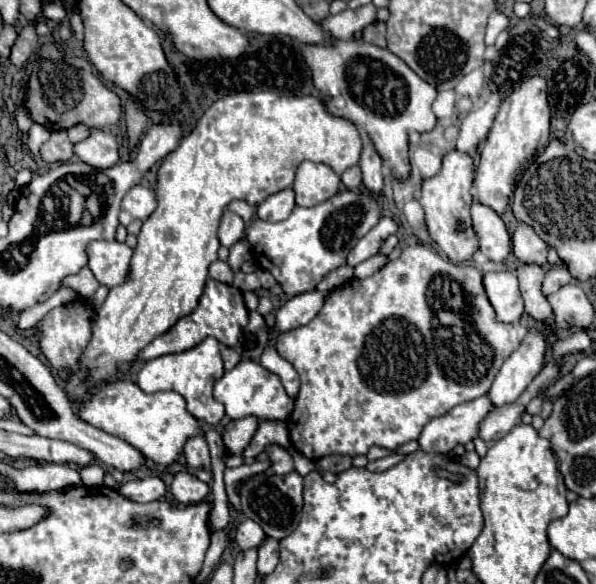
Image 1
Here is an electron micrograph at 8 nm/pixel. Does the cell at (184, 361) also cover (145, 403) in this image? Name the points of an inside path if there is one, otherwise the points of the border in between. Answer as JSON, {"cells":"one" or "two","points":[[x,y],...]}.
{"cells":"two","points":[[135,380],[139,388],[147,392],[147,394],[162,391],[177,392],[177,394],[180,394],[185,399],[187,412],[200,423]]}

